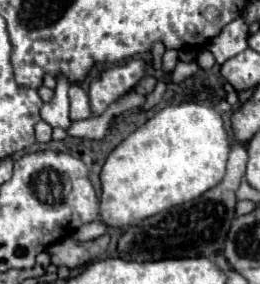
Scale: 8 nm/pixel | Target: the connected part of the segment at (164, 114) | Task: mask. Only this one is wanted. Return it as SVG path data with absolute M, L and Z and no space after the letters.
M190 101L160 109L106 159L100 173L102 221L126 227L174 205L198 199L198 195L222 181L230 149L230 133L214 105Z

